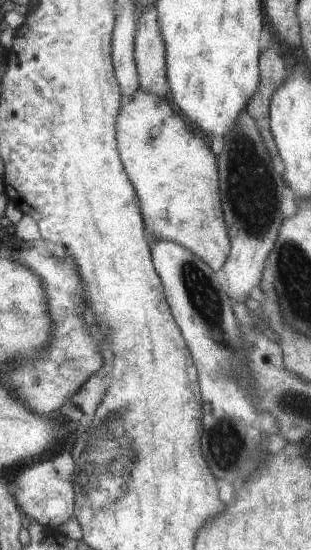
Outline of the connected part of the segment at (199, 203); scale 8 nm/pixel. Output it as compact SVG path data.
M138 89L130 100L124 102L118 114L117 127L118 154L134 189L137 189L135 195L139 197L143 219L152 240L173 241L201 258L214 272L220 272L229 257L230 241L221 209L217 159L210 141L204 135L193 133L165 99L147 93L145 89Z

